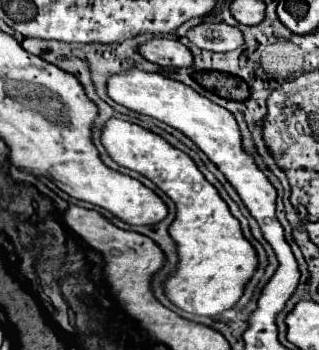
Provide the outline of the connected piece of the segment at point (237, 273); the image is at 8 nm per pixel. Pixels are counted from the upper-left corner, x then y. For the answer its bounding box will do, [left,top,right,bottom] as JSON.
[101,118,259,316]

